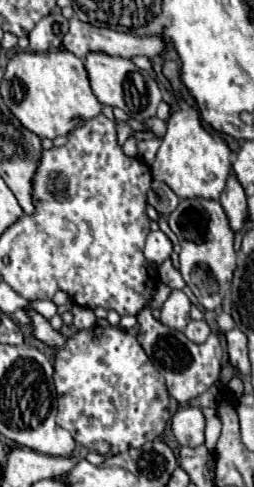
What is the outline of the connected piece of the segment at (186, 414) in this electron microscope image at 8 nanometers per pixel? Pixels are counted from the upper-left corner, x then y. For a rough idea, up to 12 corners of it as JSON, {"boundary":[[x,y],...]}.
{"boundary":[[179,407],[171,427],[179,445],[205,443],[199,407]]}

